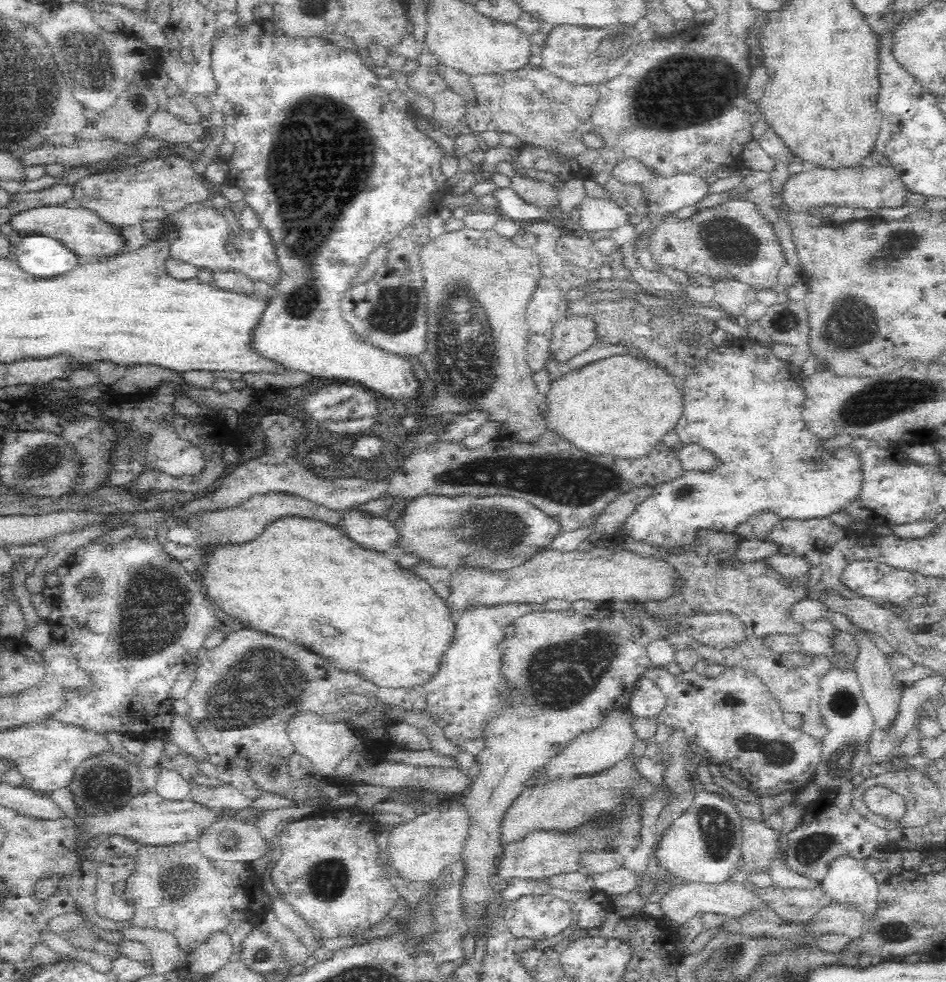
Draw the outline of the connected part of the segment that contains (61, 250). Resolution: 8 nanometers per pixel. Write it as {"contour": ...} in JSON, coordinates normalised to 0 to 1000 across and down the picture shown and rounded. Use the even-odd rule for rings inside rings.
{"contour":[[[44,237],[23,241],[17,248],[14,264],[20,273],[38,283],[55,283],[82,270],[80,257],[57,241]]]}

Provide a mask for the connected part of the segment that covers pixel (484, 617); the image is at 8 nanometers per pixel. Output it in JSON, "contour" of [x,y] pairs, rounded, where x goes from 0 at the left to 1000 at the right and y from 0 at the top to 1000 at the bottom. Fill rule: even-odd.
{"contour":[[[498,614],[481,625],[480,656],[469,665],[465,684],[445,701],[451,709],[450,727],[469,742],[471,752],[480,759],[506,752],[514,731],[531,721],[533,700],[526,692],[526,672],[530,668],[526,654],[535,648],[532,641],[558,623],[561,623],[558,614]]]}

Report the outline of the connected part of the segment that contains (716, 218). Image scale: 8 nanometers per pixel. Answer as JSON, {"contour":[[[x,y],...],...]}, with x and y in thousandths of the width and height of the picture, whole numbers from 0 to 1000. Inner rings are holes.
{"contour":[[[771,203],[760,210],[740,213],[726,223],[717,223],[712,220],[696,228],[687,239],[689,251],[687,257],[695,270],[708,270],[724,277],[739,278],[746,285],[777,281],[784,287],[792,289],[796,294],[814,295],[821,288],[821,277],[831,267],[827,246],[820,238],[816,228],[801,215],[797,206],[784,203]]]}

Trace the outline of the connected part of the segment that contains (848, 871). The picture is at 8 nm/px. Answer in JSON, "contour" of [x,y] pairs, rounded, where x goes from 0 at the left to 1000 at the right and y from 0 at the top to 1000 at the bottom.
{"contour":[[[896,873],[883,876],[868,898],[878,920],[903,926],[913,934],[916,943],[928,931],[929,901],[910,877]]]}

